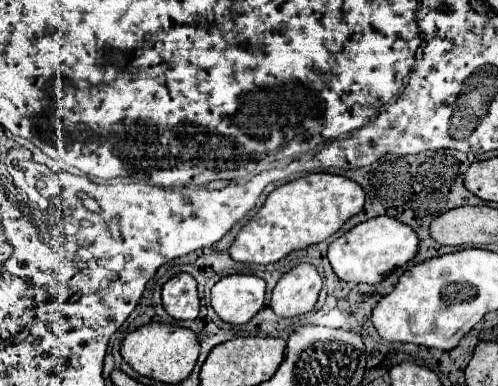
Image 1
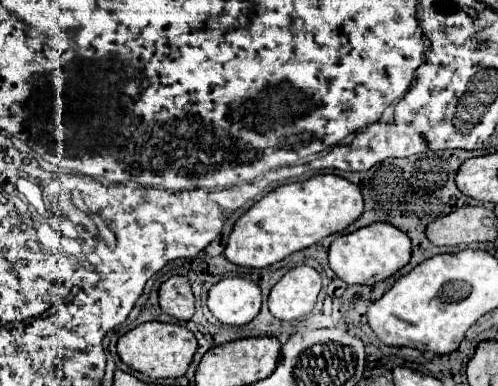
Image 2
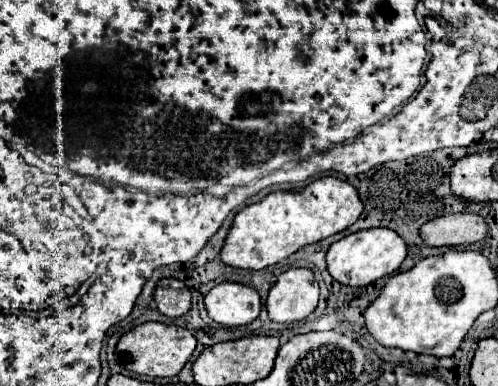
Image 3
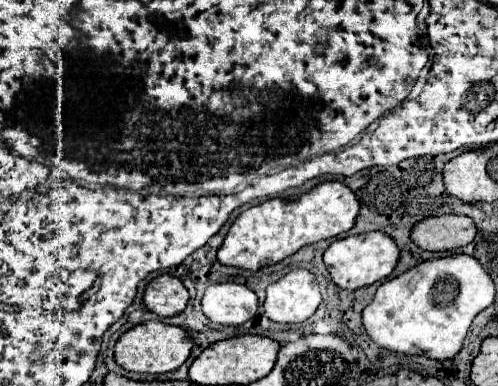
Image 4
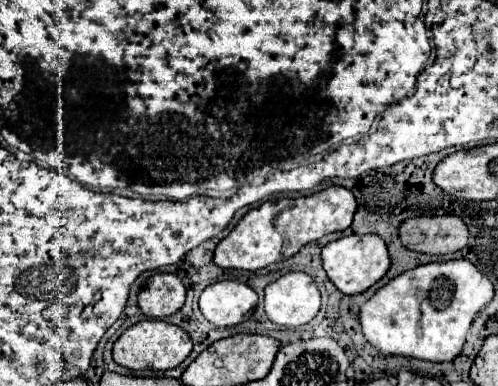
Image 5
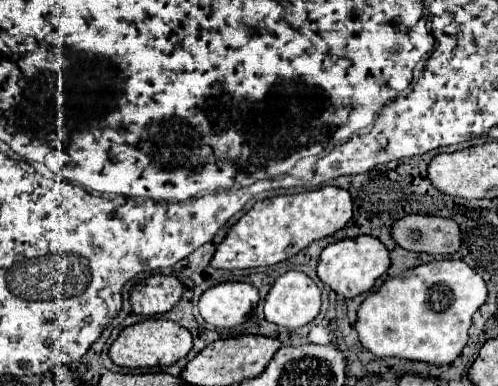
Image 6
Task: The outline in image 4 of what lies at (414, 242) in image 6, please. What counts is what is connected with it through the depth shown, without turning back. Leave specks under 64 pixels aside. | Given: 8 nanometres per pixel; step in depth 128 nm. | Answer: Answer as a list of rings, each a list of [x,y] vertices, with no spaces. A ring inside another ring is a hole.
[[[432,216],[412,228],[412,240],[424,250],[454,250],[474,240],[476,226],[470,216]]]

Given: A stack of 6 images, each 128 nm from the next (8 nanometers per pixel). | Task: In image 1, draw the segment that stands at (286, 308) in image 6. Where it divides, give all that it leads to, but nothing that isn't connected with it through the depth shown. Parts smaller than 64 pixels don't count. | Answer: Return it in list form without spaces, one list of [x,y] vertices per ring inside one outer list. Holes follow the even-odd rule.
[[[300,264],[286,272],[272,290],[270,308],[278,316],[300,316],[314,308],[322,290],[322,278],[312,264]]]

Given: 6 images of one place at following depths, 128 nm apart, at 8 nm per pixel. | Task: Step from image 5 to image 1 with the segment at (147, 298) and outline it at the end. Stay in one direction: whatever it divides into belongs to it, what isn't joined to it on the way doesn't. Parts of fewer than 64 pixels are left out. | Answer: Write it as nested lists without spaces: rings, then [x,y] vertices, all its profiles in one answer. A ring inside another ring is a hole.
[[[176,274],[162,288],[162,304],[176,320],[194,320],[200,312],[196,280],[190,274]]]

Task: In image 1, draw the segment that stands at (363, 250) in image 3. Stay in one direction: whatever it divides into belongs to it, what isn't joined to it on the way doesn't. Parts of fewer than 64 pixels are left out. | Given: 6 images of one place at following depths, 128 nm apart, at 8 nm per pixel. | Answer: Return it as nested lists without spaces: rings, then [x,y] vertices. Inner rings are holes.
[[[376,216],[366,222],[360,222],[344,236],[334,240],[328,248],[328,260],[338,278],[352,284],[378,284],[382,282],[394,268],[408,264],[418,252],[418,236],[408,226],[392,216]]]

